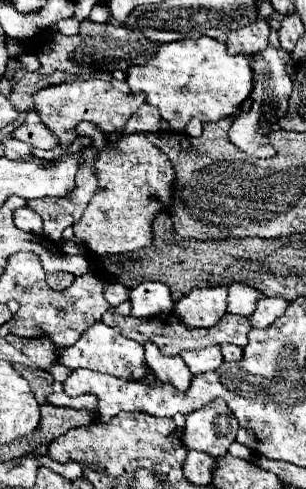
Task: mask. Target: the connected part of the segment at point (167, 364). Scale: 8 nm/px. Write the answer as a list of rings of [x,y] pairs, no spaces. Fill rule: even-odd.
[[[150,341],[144,345],[144,349],[146,349],[146,363],[154,371],[154,375],[158,377],[160,383],[174,385],[178,391],[188,391],[190,381],[192,381],[192,373],[188,371],[186,363],[180,357],[160,355],[158,347]]]

